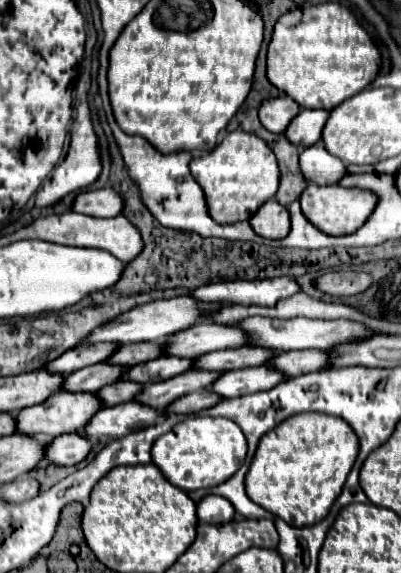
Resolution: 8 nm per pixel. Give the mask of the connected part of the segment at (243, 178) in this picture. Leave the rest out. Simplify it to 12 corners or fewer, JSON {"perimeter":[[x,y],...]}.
{"perimeter":[[243,129],[189,165],[217,223],[279,189],[269,145]]}

